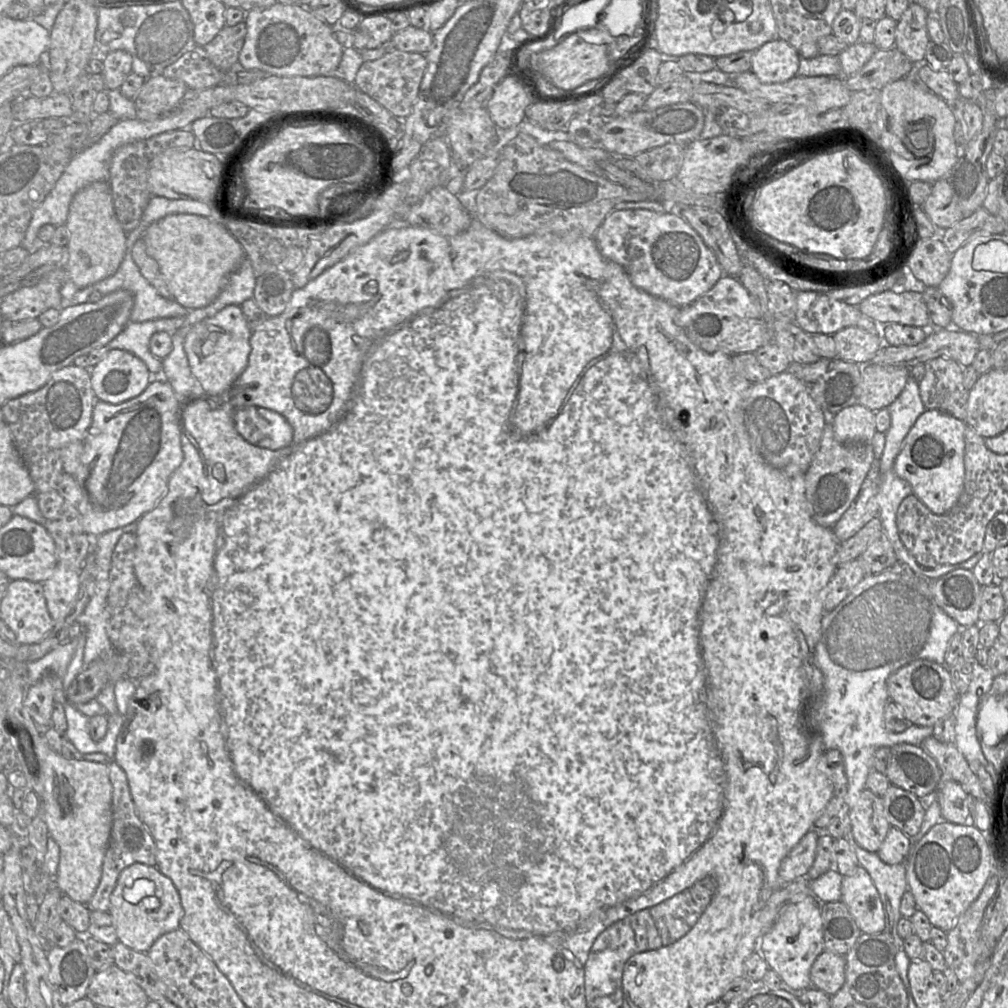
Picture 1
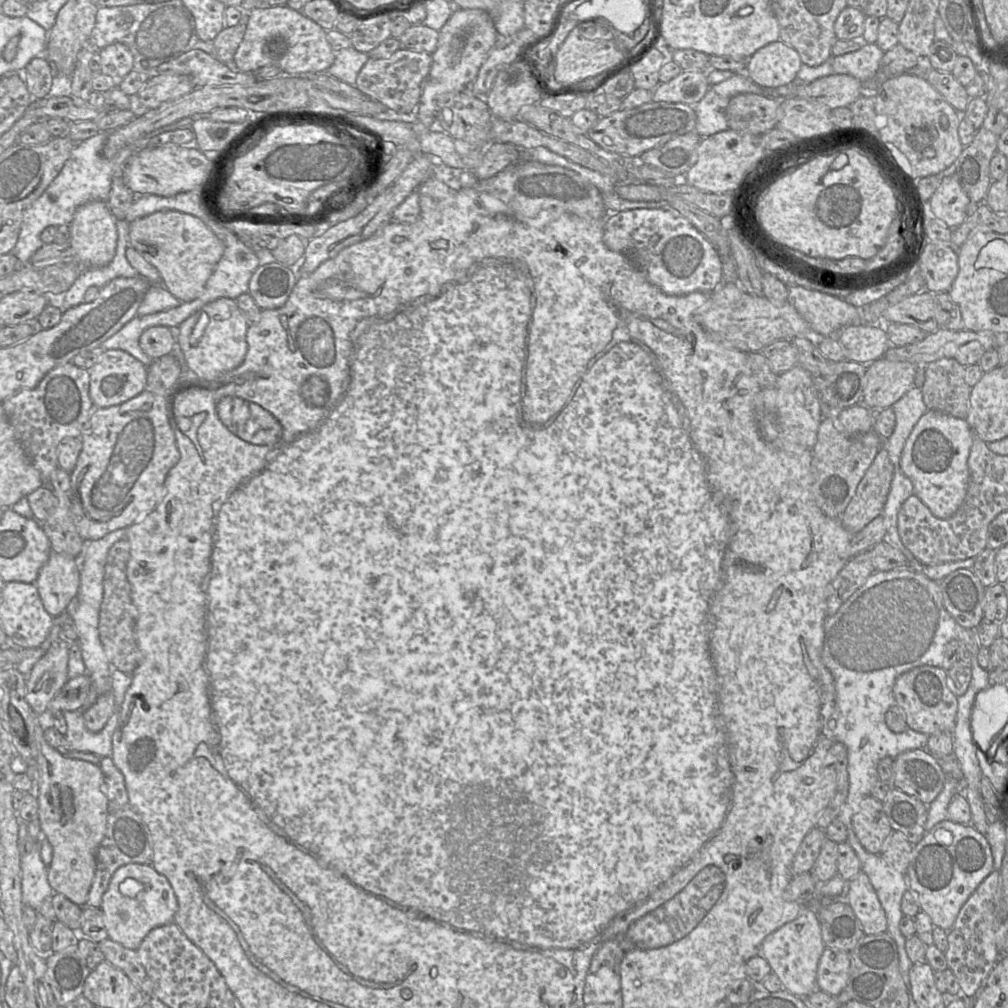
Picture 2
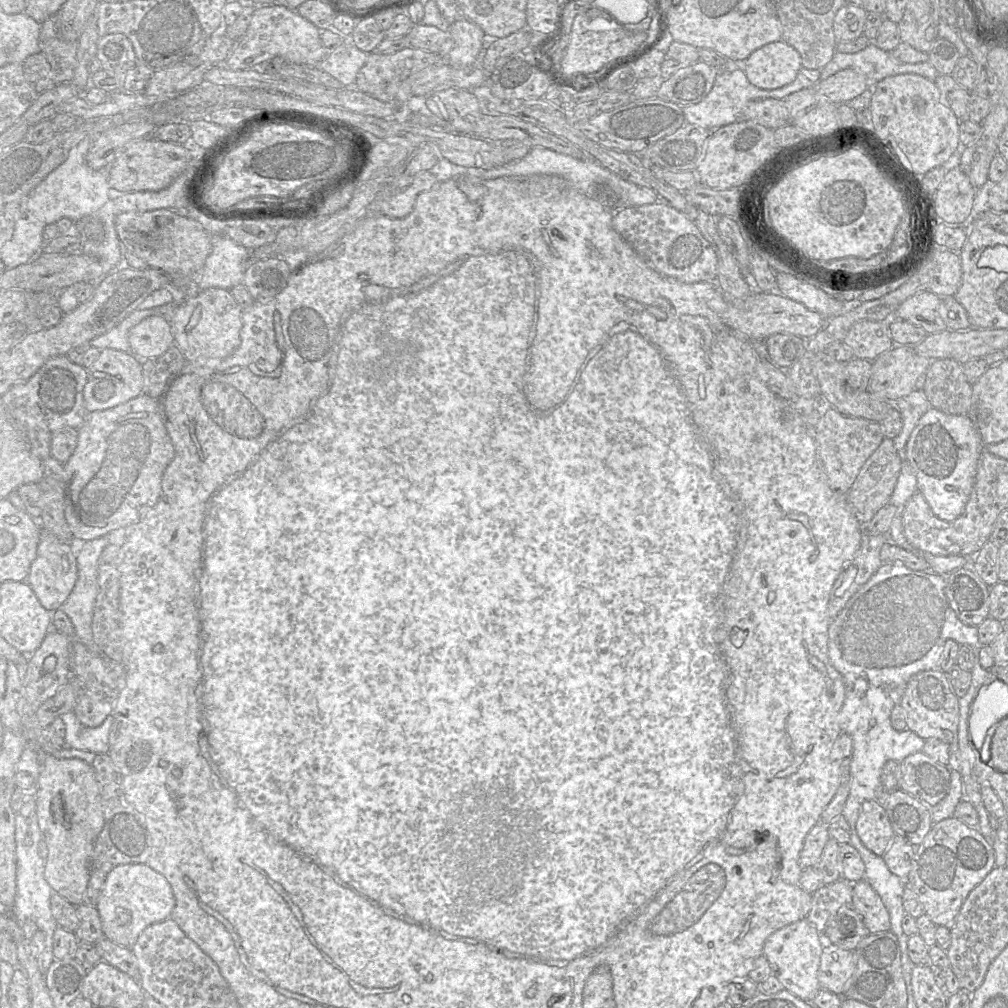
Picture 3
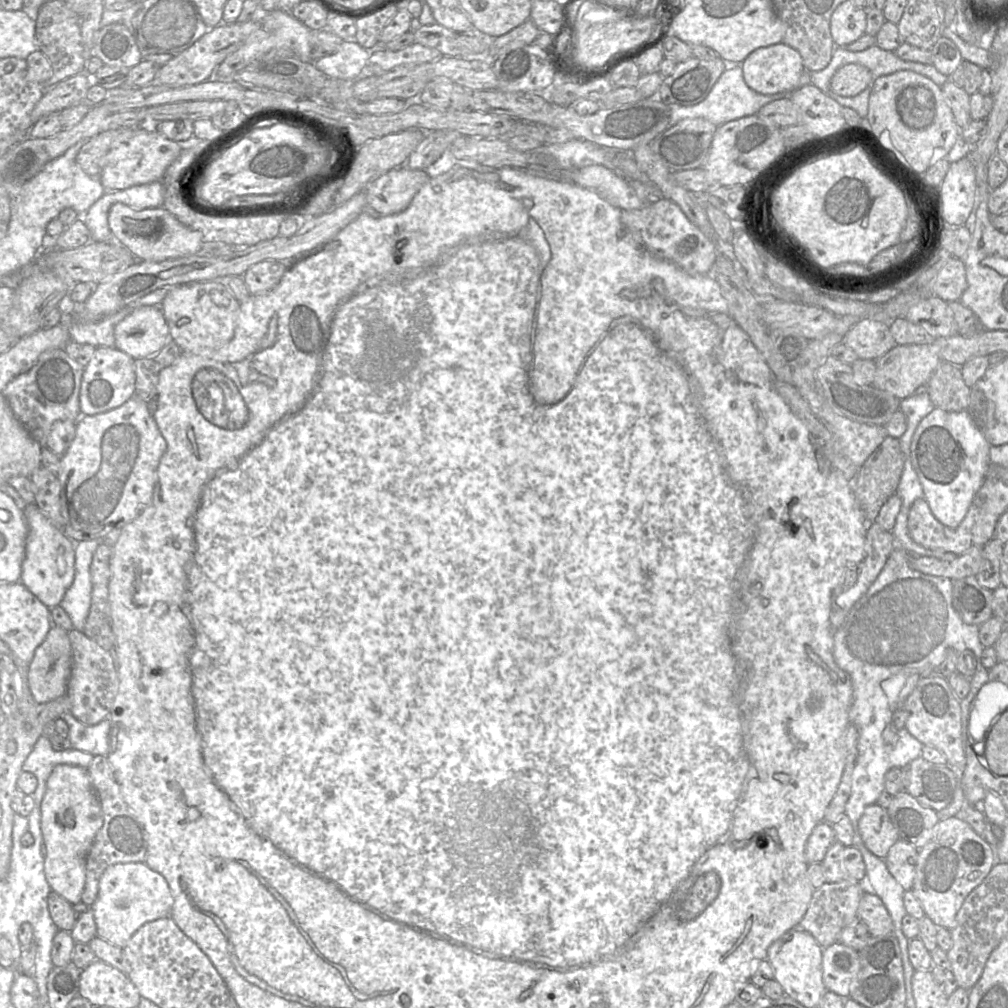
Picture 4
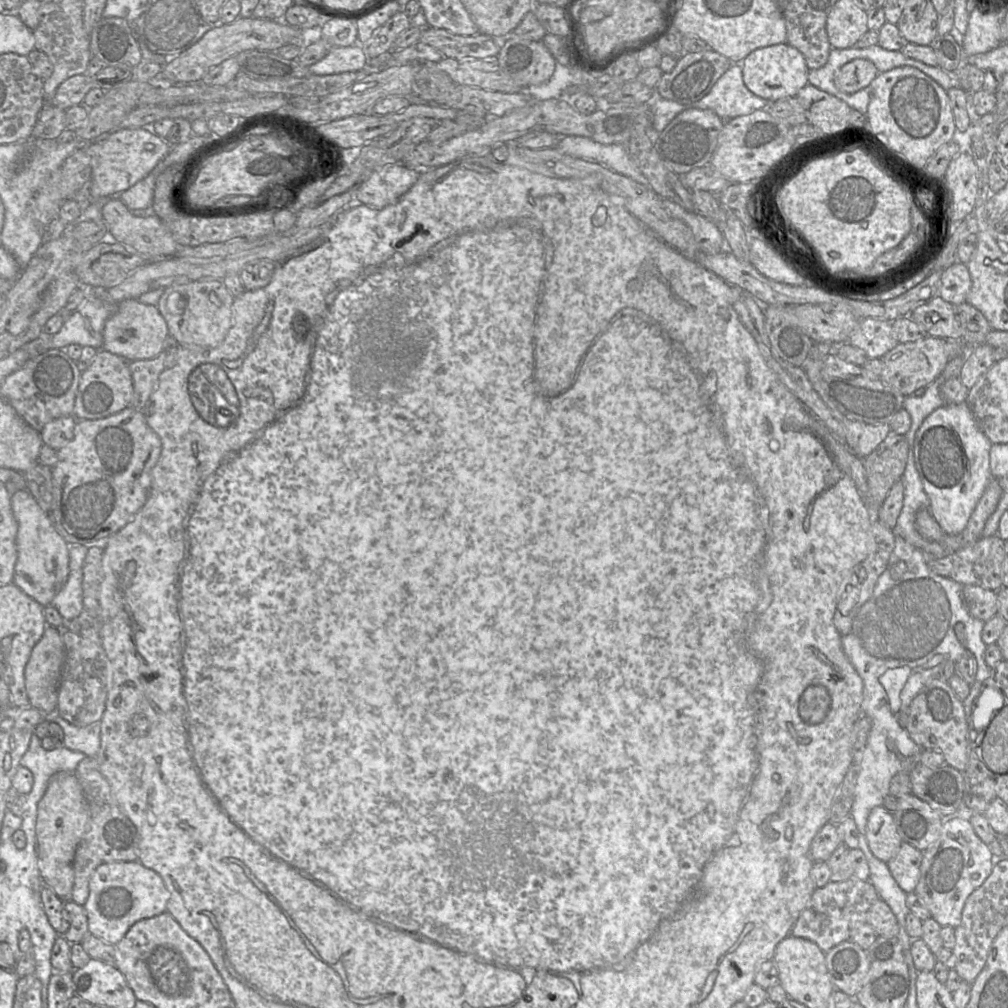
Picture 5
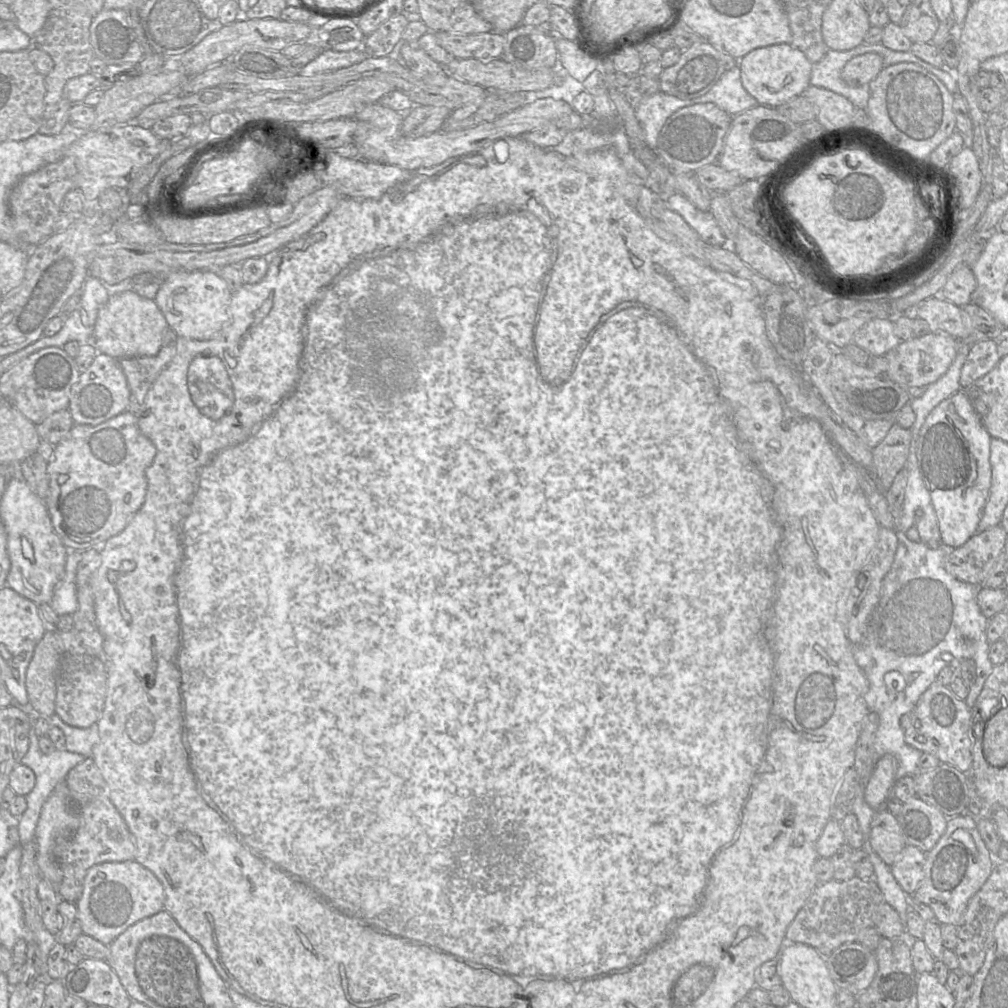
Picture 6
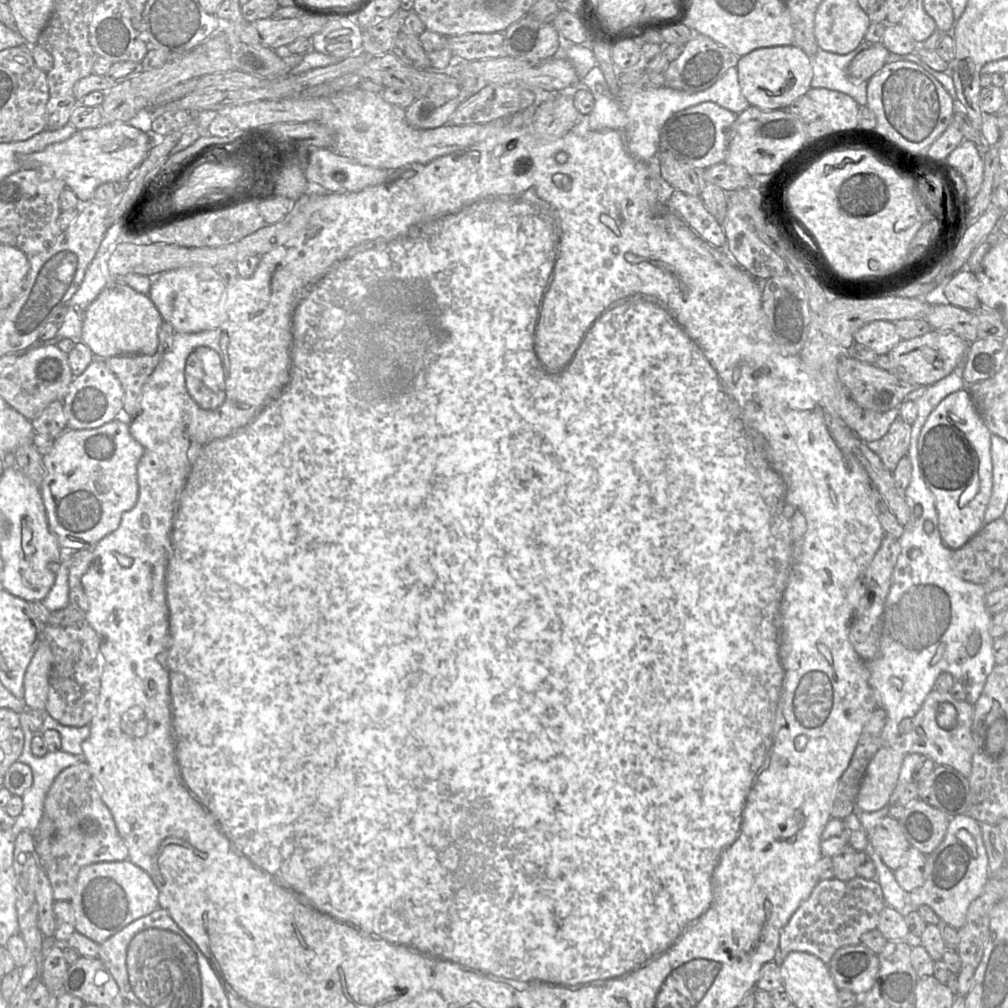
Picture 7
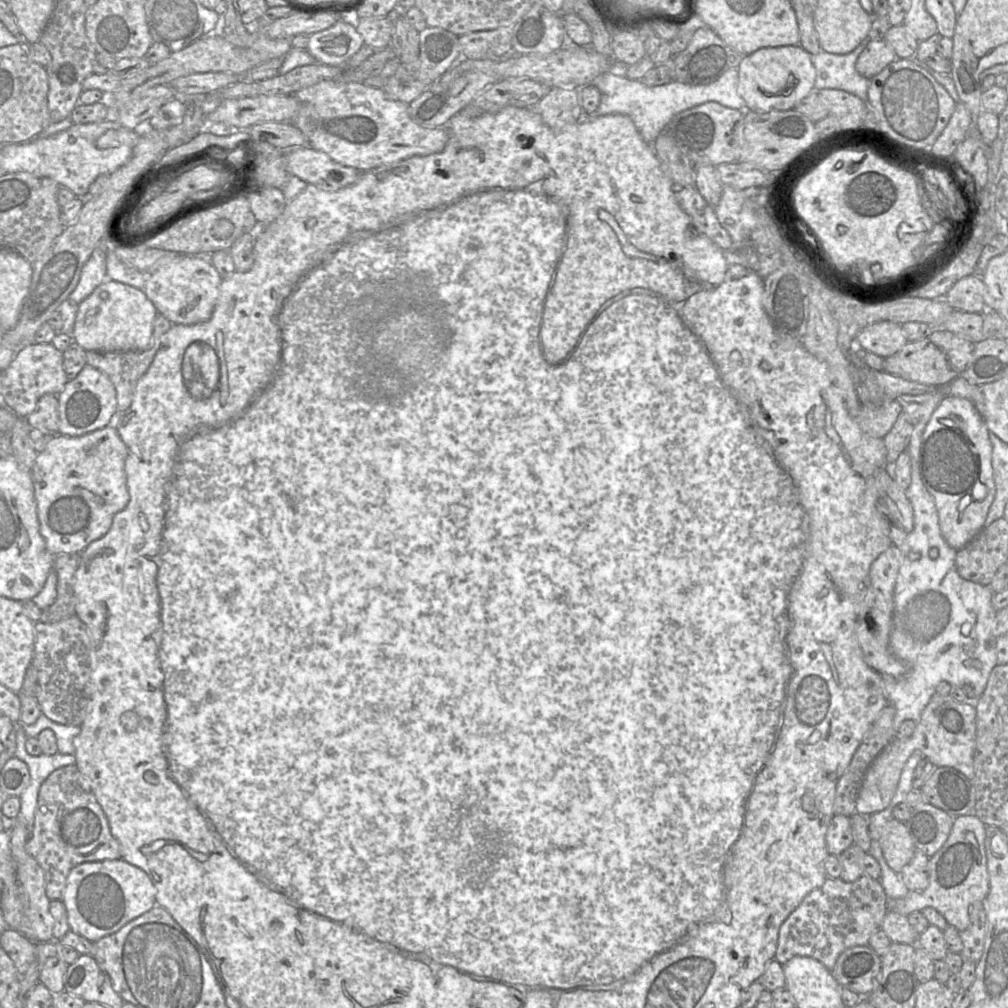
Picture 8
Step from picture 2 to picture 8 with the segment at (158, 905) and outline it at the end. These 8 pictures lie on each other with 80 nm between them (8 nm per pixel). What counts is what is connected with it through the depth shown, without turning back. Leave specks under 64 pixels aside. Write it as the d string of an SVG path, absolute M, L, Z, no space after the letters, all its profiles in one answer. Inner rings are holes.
M121 858L85 862L72 868L61 901L67 911L70 931L91 942L117 932L157 904L156 888L149 876Z

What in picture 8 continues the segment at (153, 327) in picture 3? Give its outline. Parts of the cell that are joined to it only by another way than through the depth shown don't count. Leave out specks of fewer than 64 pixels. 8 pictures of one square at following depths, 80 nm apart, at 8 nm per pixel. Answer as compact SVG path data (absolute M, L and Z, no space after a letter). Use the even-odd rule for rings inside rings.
M106 279L79 305L71 337L85 351L141 351L150 346L153 334L153 321L158 311L144 291L127 284Z

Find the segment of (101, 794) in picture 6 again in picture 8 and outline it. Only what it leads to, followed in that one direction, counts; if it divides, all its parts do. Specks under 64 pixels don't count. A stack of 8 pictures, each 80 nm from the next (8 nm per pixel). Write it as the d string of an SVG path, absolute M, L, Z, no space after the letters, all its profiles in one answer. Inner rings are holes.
M75 765L56 769L42 783L25 849L44 871L45 892L50 900L62 900L68 874L75 866L121 858L119 841L112 835L87 778Z

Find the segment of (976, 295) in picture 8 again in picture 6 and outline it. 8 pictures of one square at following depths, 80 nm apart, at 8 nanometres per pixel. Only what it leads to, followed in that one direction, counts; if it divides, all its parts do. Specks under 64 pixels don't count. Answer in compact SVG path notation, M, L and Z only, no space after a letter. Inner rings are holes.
M962 263L949 276L941 289L941 297L957 306L971 302L971 294L977 287L977 281L970 267Z

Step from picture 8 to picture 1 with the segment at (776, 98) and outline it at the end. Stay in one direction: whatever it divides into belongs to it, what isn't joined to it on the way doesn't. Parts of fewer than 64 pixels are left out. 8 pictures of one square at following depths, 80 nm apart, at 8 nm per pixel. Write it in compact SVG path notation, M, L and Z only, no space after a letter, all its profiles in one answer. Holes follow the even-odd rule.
M775 38L754 51L750 71L762 83L783 83L798 75L800 57L788 42Z

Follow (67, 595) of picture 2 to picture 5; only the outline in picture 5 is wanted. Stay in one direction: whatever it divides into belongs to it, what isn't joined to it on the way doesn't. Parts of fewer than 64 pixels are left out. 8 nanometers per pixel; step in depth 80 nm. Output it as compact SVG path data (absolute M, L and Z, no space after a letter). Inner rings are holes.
M27 489L17 490L11 495L11 506L18 523L18 557L13 584L41 606L46 607L52 604L54 597L68 580L70 546L55 529L50 515L39 506Z

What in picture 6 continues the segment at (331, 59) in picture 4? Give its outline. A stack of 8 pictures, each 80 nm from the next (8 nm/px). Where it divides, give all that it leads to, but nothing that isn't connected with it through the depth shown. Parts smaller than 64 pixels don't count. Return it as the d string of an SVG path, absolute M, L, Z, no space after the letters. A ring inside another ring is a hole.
M362 49L345 52L323 50L314 60L303 67L297 75L308 77L326 71L346 68L359 63L364 56Z

